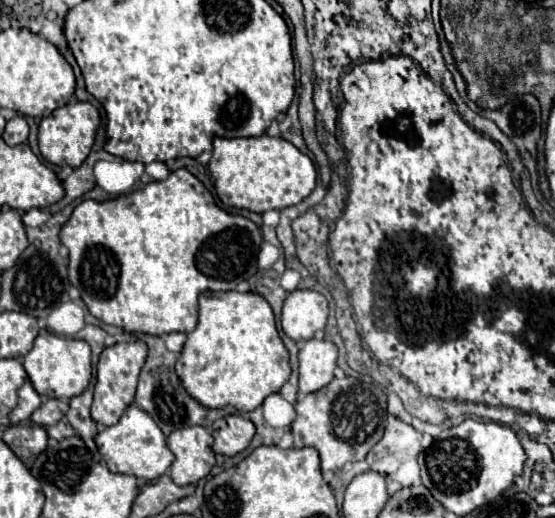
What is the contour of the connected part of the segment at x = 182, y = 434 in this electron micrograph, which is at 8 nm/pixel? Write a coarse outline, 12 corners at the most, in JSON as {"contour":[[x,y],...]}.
{"contour":[[200,427],[168,435],[170,477],[194,485],[214,467],[212,435]]}

